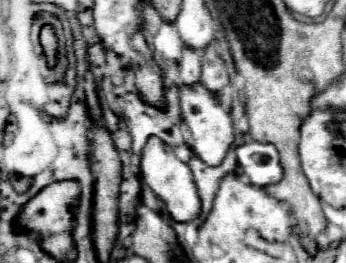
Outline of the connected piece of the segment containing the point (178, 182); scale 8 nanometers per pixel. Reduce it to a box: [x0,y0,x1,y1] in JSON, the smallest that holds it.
[140,136,200,222]

